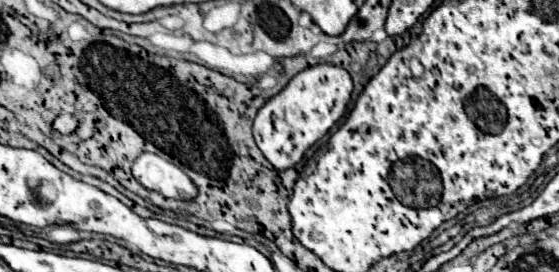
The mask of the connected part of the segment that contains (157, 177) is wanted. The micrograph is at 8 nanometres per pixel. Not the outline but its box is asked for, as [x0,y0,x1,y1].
[131,154,197,200]

